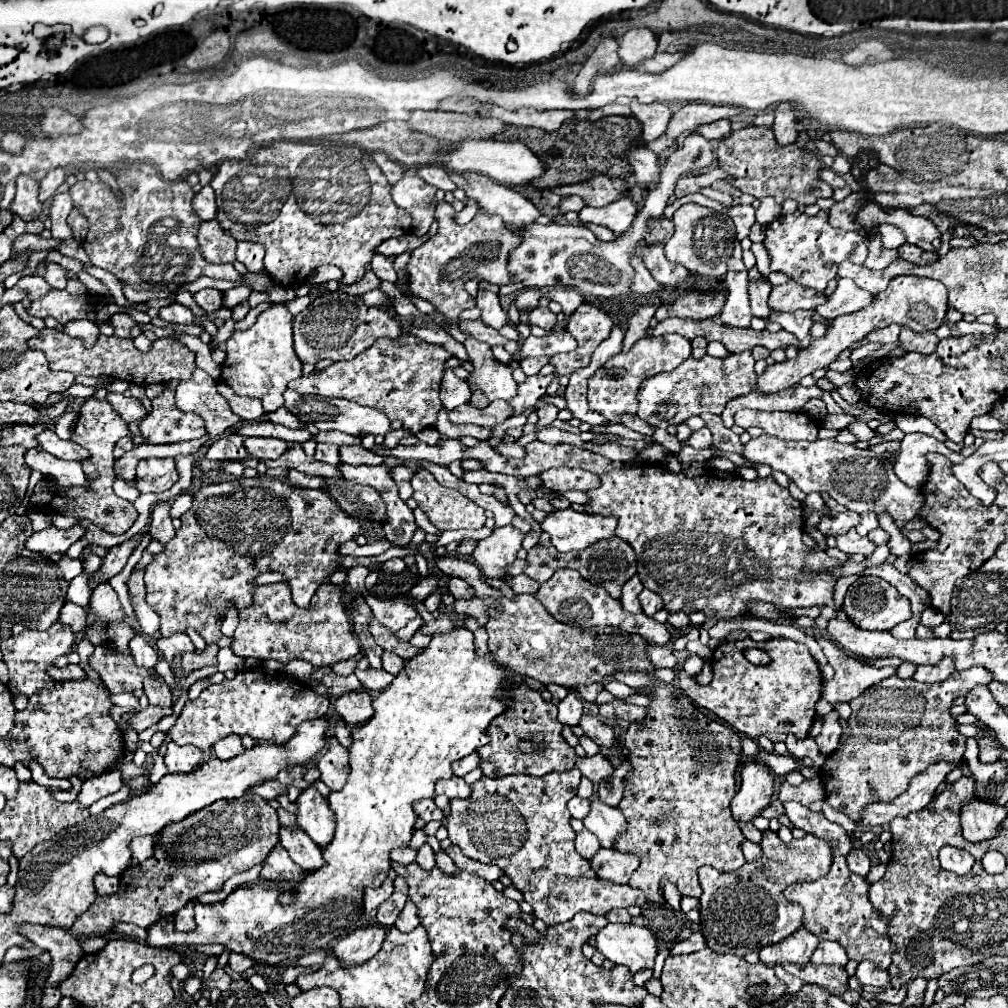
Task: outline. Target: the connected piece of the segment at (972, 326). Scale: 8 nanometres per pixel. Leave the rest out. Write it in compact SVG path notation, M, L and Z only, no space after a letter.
M961 320L961 322L957 322L957 330L959 330L959 334L965 336L965 334L991 334L997 328L995 326L987 326L987 324L979 324L979 322Z

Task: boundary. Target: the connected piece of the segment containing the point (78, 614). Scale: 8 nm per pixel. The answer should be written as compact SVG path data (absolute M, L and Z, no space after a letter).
M65 602L61 614L59 614L59 622L63 622L65 626L69 626L75 634L83 632L89 624L87 624L87 610L73 604L73 602Z

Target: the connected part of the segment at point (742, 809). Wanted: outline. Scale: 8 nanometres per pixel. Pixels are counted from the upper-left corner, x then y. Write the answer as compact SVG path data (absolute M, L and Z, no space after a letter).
M745 762L741 768L741 786L731 802L733 818L751 822L769 806L775 790L771 770L763 762Z

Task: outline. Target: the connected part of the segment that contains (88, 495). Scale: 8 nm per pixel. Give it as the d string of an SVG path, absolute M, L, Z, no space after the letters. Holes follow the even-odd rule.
M89 398L87 400L89 404L83 404L75 424L75 432L73 432L73 442L85 446L93 456L89 460L83 460L83 470L87 474L87 480L91 482L91 488L85 490L85 488L71 488L65 492L65 488L59 488L53 480L49 478L43 478L35 492L31 494L31 504L27 508L27 512L35 510L35 508L49 508L51 512L59 512L63 516L75 516L79 522L83 518L91 520L99 530L103 532L109 532L109 534L123 534L127 532L133 522L137 520L137 510L133 508L131 502L115 496L113 492L113 480L115 480L115 472L113 472L113 448L117 444L117 440L121 440L123 436L131 436L129 432L129 426L127 422L121 420L119 414L115 414L115 410L109 406L107 400L97 400L97 398ZM99 402L99 404L95 404ZM85 416L93 416L93 426L91 426L91 418L85 418ZM89 420L89 422L87 422Z

